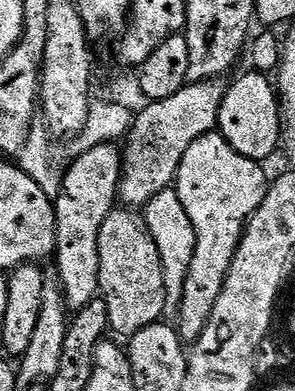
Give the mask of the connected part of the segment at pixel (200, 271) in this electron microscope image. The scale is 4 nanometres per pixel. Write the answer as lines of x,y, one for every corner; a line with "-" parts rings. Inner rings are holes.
219,132
196,139
183,155
174,187
178,198
182,198
182,206
186,206
186,215
196,235
178,313
178,331
185,345
195,344
202,334
234,262
240,237
249,218
262,206
269,185
263,168
259,161
238,154

